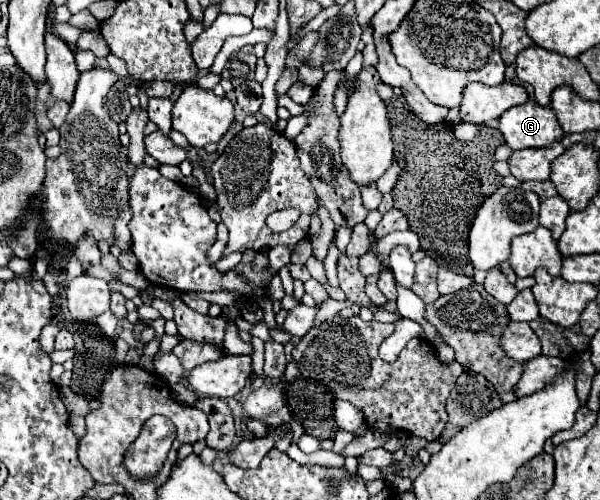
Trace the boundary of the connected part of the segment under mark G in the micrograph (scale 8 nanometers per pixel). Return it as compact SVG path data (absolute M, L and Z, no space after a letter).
M532 100L504 112L500 116L498 128L504 136L504 142L512 150L544 148L558 142L564 136L556 112Z

